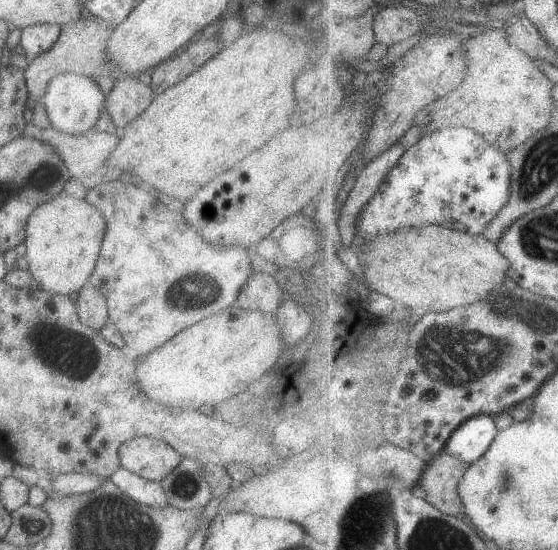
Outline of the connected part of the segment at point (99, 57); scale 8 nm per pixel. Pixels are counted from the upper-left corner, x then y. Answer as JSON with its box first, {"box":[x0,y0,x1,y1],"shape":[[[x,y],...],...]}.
{"box":[23,17,114,115],"shape":[[[79,17],[77,21],[60,27],[57,41],[51,45],[47,52],[27,59],[27,67],[23,70],[23,76],[26,84],[28,115],[35,105],[41,104],[40,99],[45,94],[47,83],[57,73],[72,71],[83,73],[89,77],[102,73],[112,77],[114,70],[104,53],[105,43],[112,29],[113,27],[105,24],[101,19],[91,17],[87,20]]]}

